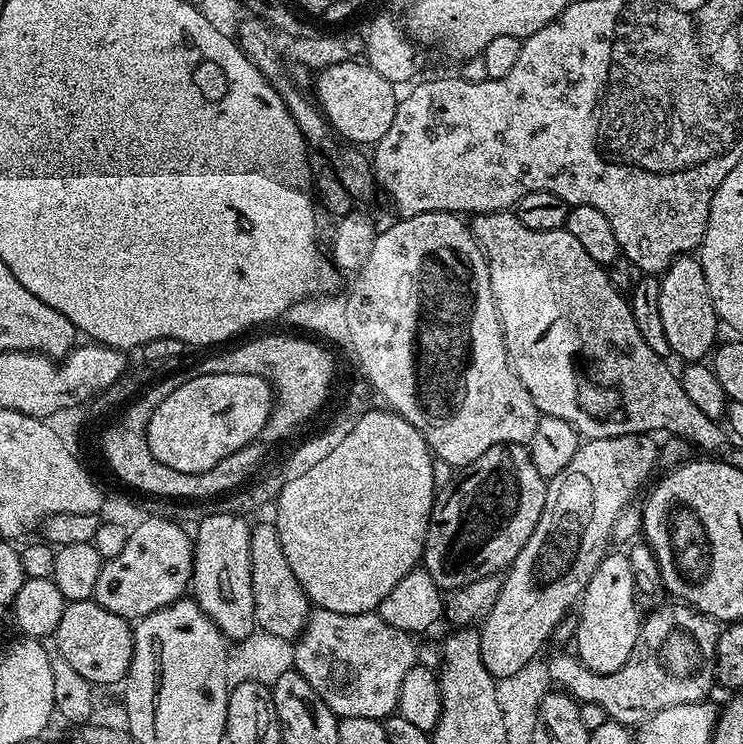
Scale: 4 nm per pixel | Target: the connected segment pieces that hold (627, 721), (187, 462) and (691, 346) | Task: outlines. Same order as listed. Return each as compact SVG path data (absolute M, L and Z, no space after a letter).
M672 602L656 608L643 617L638 642L634 642L634 650L630 650L630 658L626 658L626 666L622 666L614 674L598 674L590 670L580 661L579 656L556 656L547 661L549 678L559 691L568 693L580 704L594 704L606 710L609 720L617 720L625 726L636 726L648 719L653 712L666 706L678 706L686 702L698 702L707 697L707 692L714 688L716 678L716 647L720 641L717 621L711 616L703 616L694 606L684 602Z
M205 374L191 378L184 386L179 386L174 394L158 402L158 410L150 414L148 423L148 445L150 454L170 466L170 470L182 470L182 474L198 474L210 470L215 464L253 443L268 425L273 416L273 387L262 377L254 374Z
M692 254L680 256L663 272L659 282L658 310L662 310L662 327L666 330L666 342L670 342L671 355L681 356L684 362L700 362L711 357L718 344L718 317L699 259Z

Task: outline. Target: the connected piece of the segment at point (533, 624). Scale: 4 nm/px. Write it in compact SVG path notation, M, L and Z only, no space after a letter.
M648 434L584 440L570 466L566 466L562 474L548 480L542 518L538 518L534 534L530 534L526 546L522 546L518 558L507 569L498 602L494 602L494 610L490 610L490 614L484 617L479 629L482 662L497 680L517 674L527 663L537 659L544 643L553 639L556 628L577 607L594 570L598 570L609 551L614 522L618 522L622 510L633 503L635 496L632 495L651 474L652 467L657 467L658 444L652 440L655 439Z

